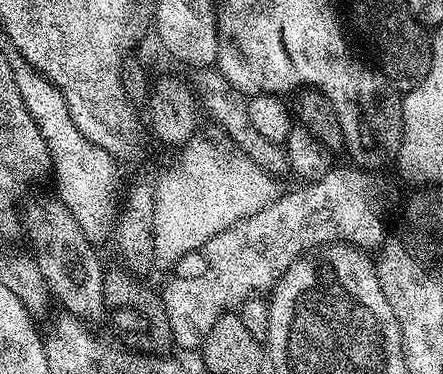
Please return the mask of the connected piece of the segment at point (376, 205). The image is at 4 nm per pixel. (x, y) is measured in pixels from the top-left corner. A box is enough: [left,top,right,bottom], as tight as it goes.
[160,167,391,350]

